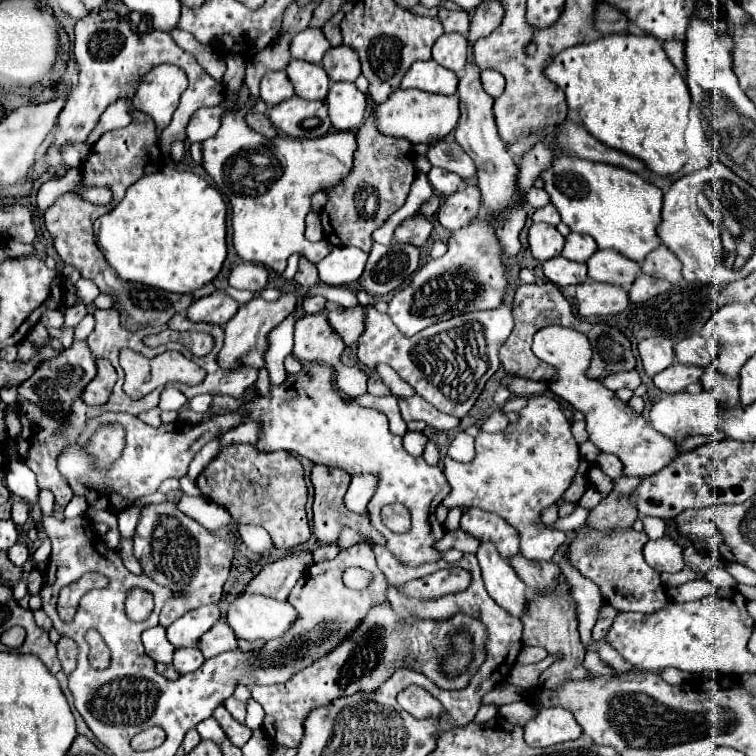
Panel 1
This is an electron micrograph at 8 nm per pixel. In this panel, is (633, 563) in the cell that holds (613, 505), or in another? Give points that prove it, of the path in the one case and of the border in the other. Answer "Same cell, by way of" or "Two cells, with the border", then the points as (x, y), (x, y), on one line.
Two cells, with the border (586, 525), (588, 526), (588, 528), (596, 529), (597, 531), (600, 531), (602, 533), (612, 533), (615, 529), (632, 528)

